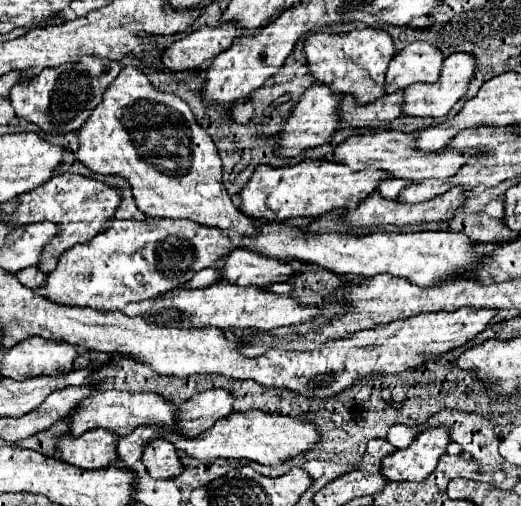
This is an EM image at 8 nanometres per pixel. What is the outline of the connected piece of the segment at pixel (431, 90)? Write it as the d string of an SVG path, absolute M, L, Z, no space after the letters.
M455 53L449 55L443 61L441 77L437 83L415 83L413 87L405 89L405 101L403 101L403 113L407 117L445 117L451 107L467 93L467 85L475 71L475 57L467 53Z

